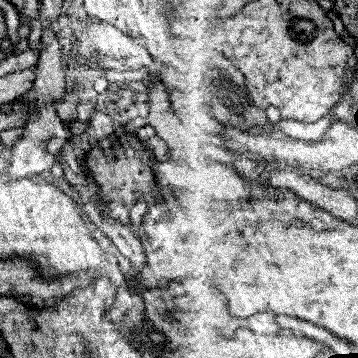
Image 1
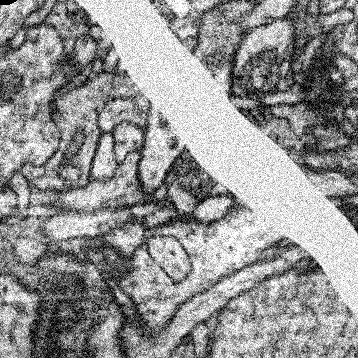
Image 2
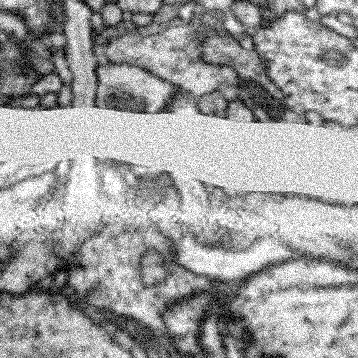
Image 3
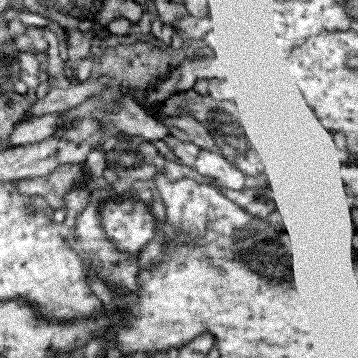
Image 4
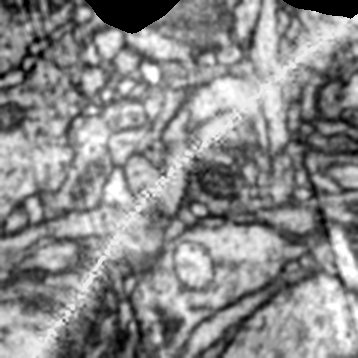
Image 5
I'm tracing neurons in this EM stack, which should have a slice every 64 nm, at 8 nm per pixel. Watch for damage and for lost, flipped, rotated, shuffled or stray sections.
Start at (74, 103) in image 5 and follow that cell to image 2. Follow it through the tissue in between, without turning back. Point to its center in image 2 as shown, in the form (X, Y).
(7, 114)

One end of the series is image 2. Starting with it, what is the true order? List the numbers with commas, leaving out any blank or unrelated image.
2, 5, 3, 1, 4

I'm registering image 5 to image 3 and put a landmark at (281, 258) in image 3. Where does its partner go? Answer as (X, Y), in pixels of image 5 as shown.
(56, 291)

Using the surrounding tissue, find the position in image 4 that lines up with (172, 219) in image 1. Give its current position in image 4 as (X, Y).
(174, 279)

